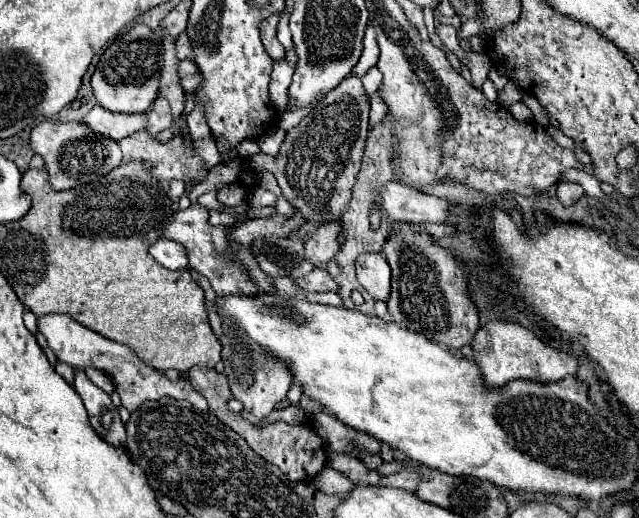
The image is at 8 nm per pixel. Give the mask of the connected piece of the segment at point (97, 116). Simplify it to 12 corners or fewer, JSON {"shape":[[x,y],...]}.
{"shape":[[103,106],[83,122],[113,140],[147,126],[143,114],[115,114]]}

